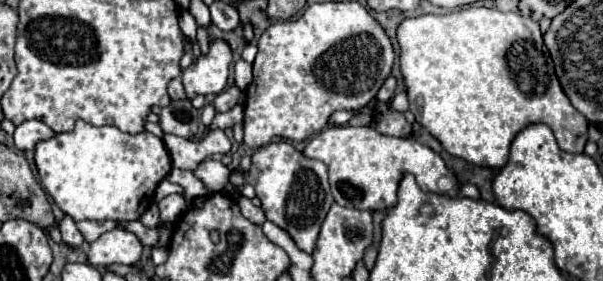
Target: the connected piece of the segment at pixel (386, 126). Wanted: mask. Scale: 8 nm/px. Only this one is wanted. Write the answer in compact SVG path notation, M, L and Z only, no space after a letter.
M376 98L368 104L368 108L372 110L372 126L380 134L398 136L398 138L412 136L412 124L406 120L406 116L402 112L394 110L390 102L382 102Z

